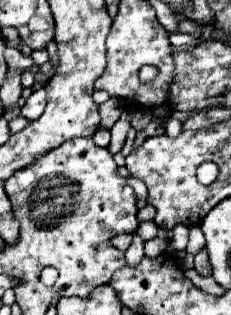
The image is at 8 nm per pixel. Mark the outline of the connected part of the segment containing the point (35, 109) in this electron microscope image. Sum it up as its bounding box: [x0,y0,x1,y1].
[21,88,47,120]

